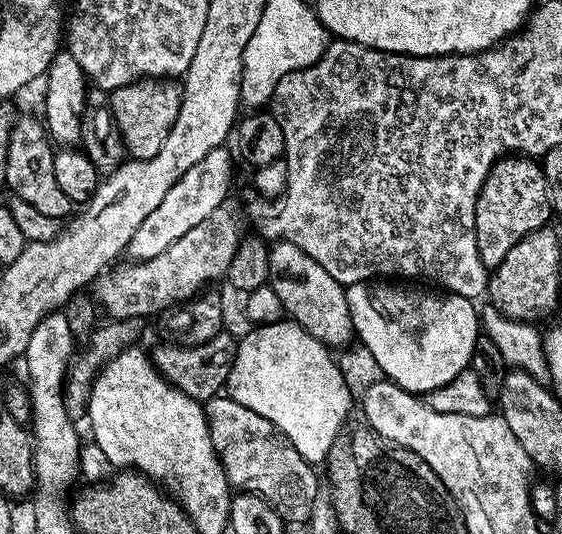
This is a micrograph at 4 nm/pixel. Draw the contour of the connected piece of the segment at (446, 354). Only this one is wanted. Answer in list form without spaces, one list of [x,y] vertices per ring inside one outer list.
[[[370,280],[365,284],[357,284],[355,286],[347,287],[348,292],[348,306],[352,309],[352,329],[358,335],[362,346],[369,350],[370,355],[378,360],[380,368],[384,373],[387,381],[393,382],[395,386],[400,386],[406,392],[423,396],[429,394],[431,390],[440,390],[446,384],[450,384],[450,380],[454,380],[454,376],[458,376],[458,372],[469,369],[472,353],[474,352],[474,344],[478,335],[481,333],[481,320],[478,317],[477,307],[474,305],[473,299],[463,298],[457,294],[449,294],[447,292],[432,292],[436,294],[427,294],[424,290],[407,290],[407,285],[392,284],[396,286],[377,286],[380,285],[377,281]]]

